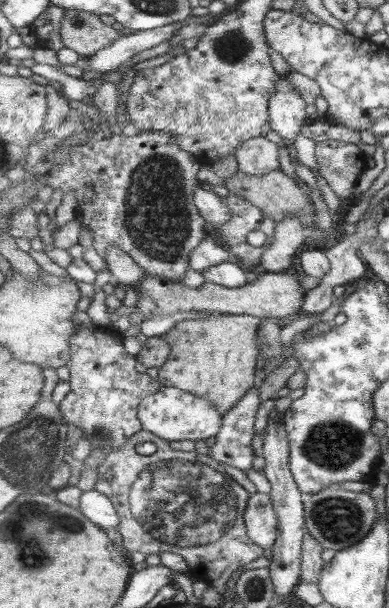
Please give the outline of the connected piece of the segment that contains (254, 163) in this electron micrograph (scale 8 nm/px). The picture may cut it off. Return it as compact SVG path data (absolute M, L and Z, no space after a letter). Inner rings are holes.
M266 137L250 139L235 154L238 170L250 176L266 176L280 169L280 146Z

